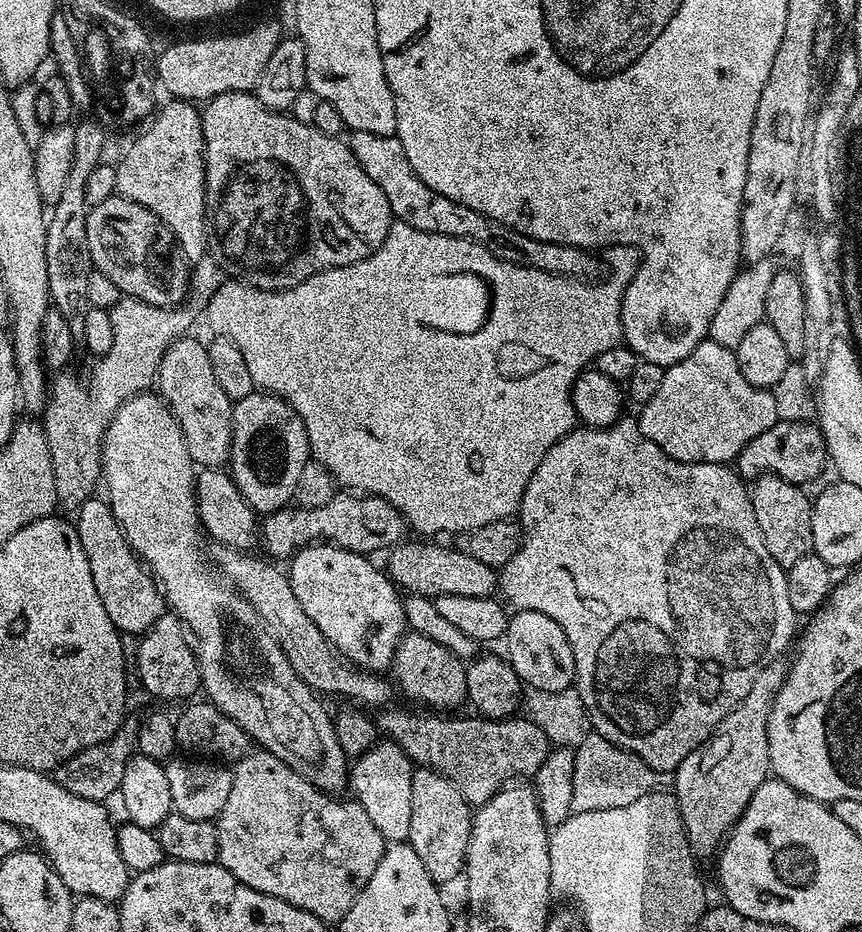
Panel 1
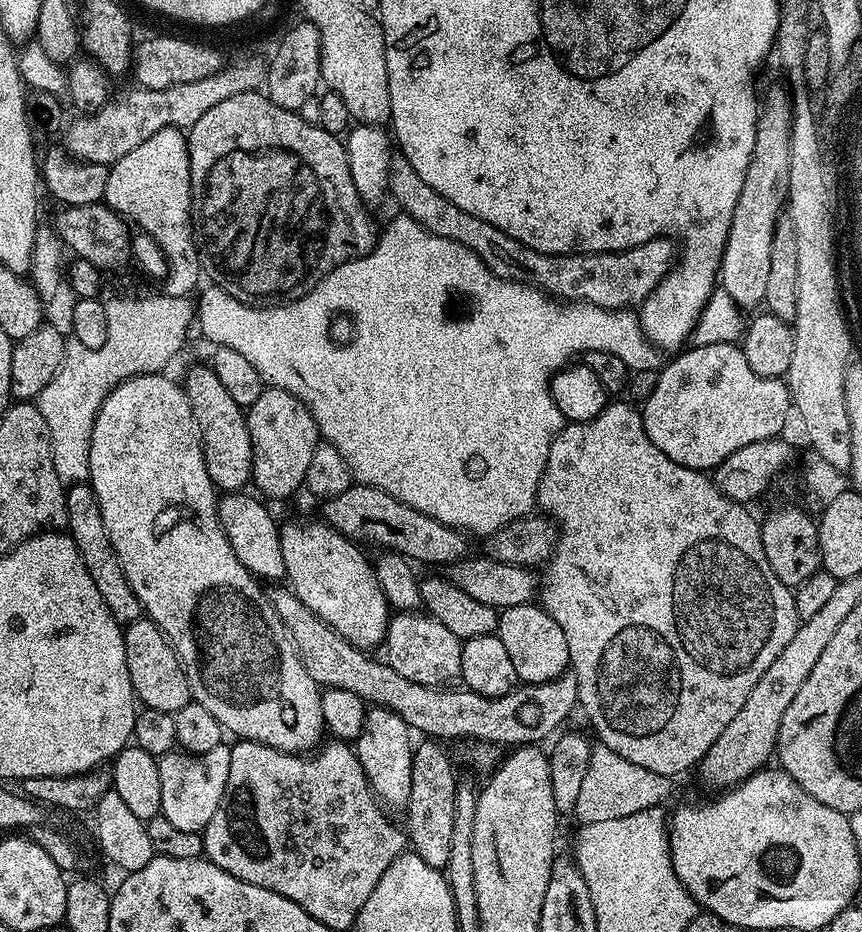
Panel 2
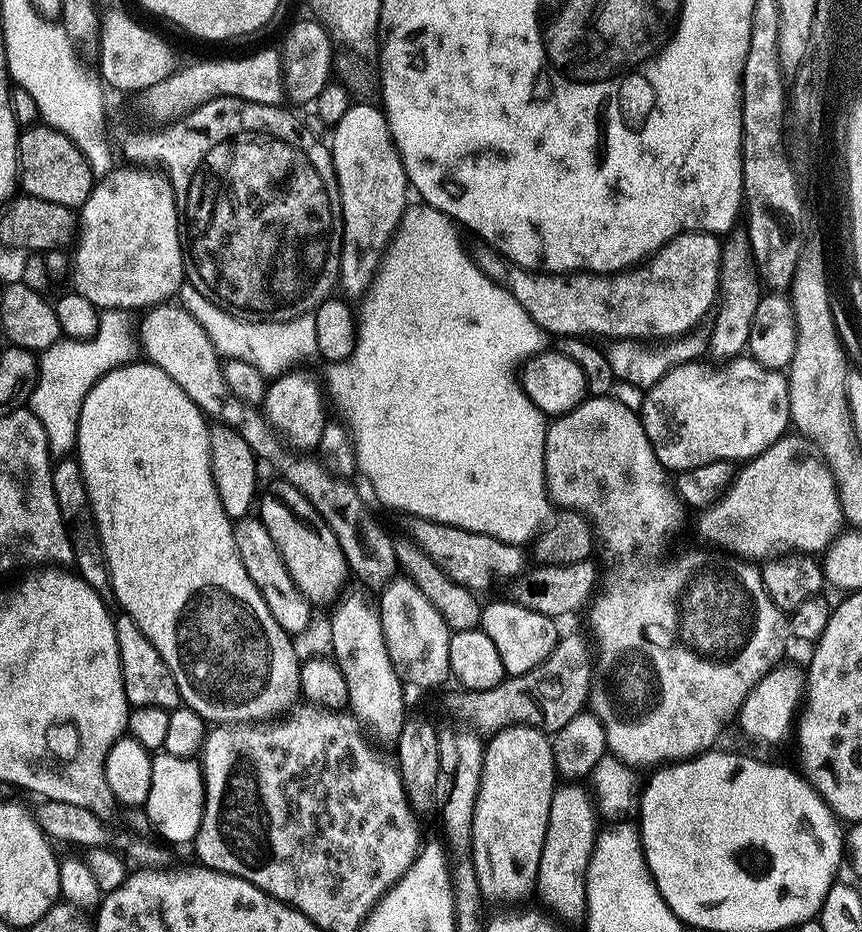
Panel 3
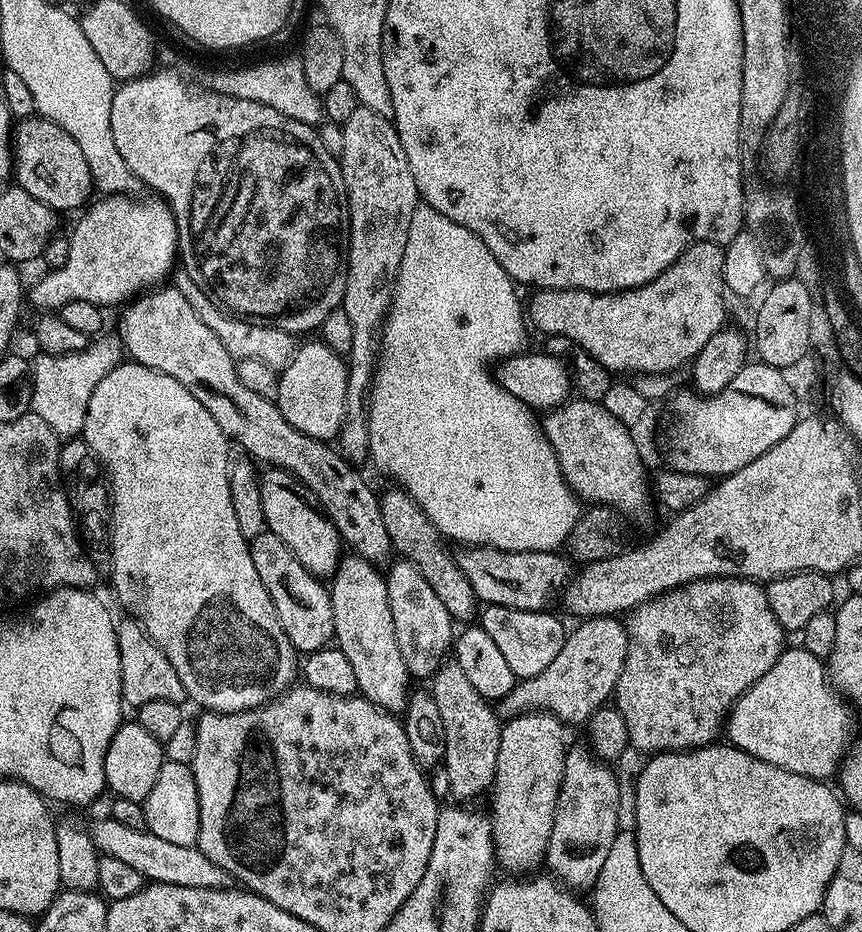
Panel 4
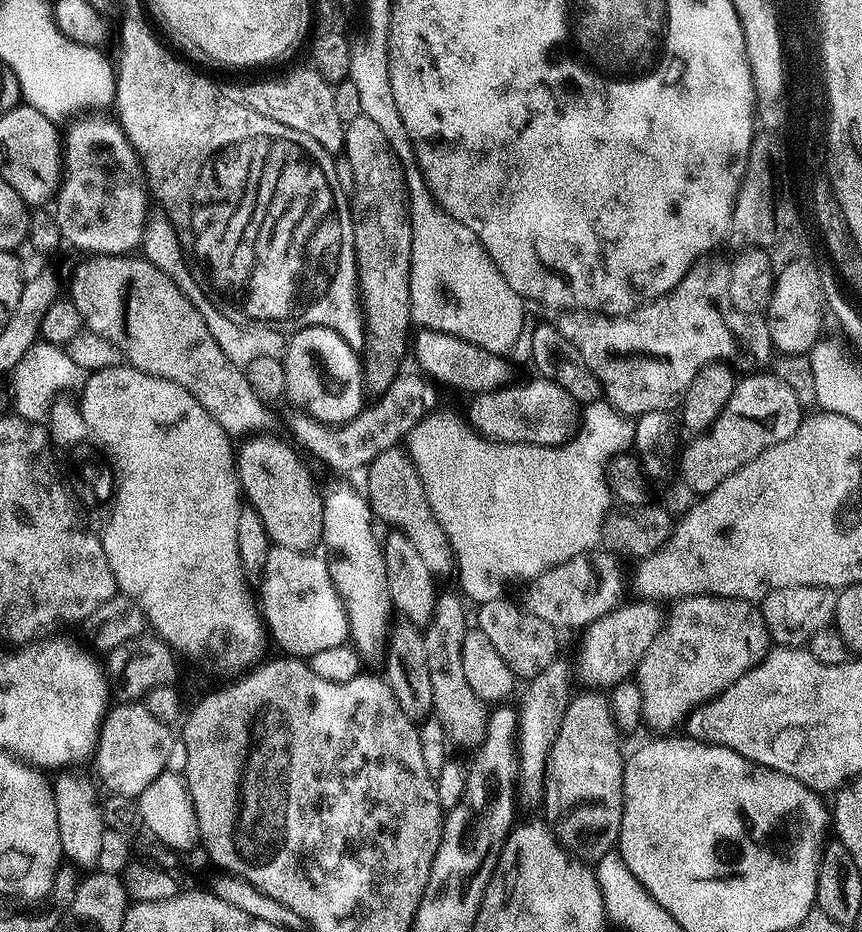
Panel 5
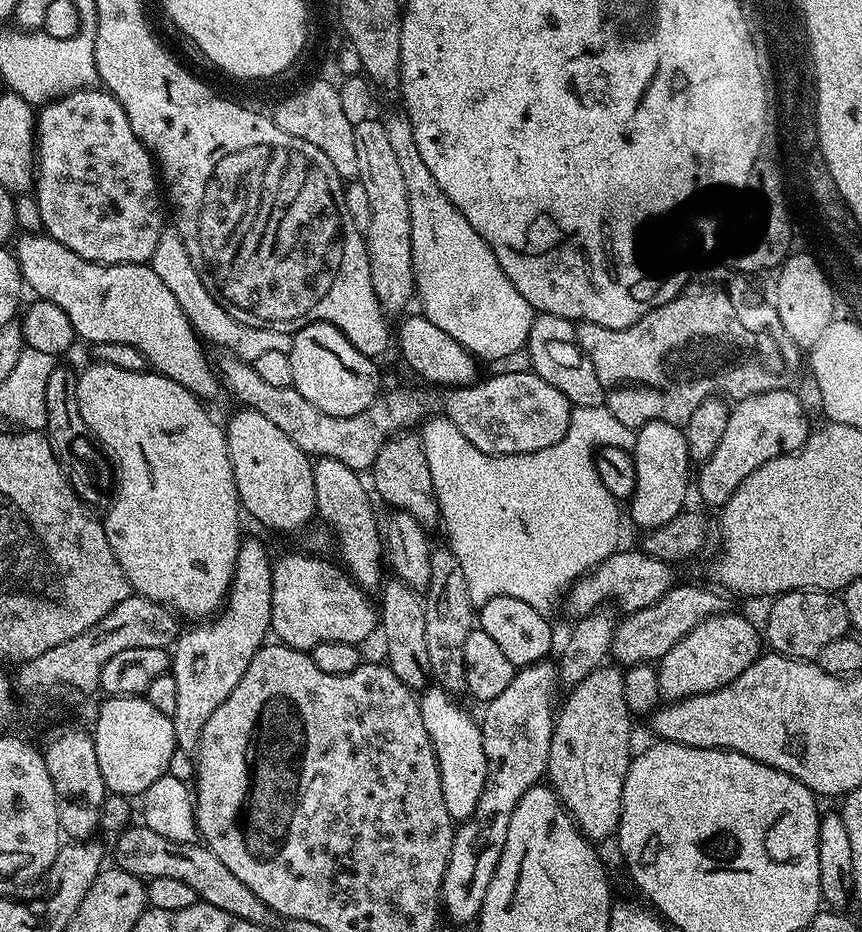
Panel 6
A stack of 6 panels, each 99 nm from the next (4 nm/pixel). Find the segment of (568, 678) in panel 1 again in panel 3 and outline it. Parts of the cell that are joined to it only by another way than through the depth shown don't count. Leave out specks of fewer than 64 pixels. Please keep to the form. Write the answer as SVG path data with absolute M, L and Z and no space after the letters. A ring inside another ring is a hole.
M496 600L493 604L485 603L480 609L479 629L485 632L490 642L494 642L494 646L497 647L505 673L508 676L517 676L534 670L534 666L550 658L558 639L557 621L553 617L538 614L526 606L508 600Z

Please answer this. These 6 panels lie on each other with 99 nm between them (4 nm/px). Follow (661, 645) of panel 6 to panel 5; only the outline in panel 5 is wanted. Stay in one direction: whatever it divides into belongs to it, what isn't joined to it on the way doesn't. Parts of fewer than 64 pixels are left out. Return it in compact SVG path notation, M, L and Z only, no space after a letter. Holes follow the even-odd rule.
M644 600L638 604L621 603L612 612L598 618L593 624L583 629L580 640L580 653L574 660L574 676L585 684L588 690L611 690L623 680L629 679L642 662L650 642L660 632L662 612L655 603Z

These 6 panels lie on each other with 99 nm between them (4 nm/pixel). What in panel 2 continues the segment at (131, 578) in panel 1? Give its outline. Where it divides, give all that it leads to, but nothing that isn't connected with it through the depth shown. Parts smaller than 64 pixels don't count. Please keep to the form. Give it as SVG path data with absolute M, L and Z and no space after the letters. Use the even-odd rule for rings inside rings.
M91 483L67 485L64 497L68 515L66 531L78 546L82 554L82 562L86 562L86 570L90 570L90 578L94 578L94 586L98 586L98 594L102 594L102 602L106 602L110 614L114 614L114 618L122 626L127 626L131 620L141 619L140 603L134 590L130 590L130 582L126 582L126 574L114 554L112 543L106 534L103 511L98 506L98 498L94 494Z

